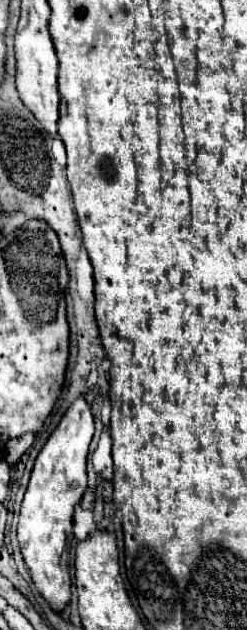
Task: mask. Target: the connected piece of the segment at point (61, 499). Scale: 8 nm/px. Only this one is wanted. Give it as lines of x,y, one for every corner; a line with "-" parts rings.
77,398
61,418
59,426
49,436
47,444
39,452
31,480
21,504
17,542
31,574
31,580
39,594
55,612
63,612
71,598
71,576
63,570
69,564
69,536
73,528
73,510
81,502
87,490
85,458
93,438
93,414
85,398

